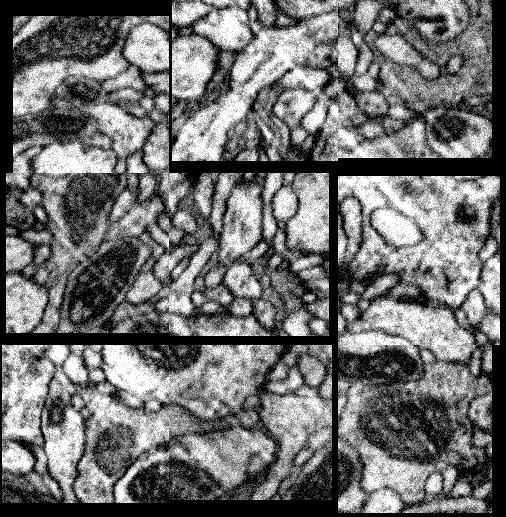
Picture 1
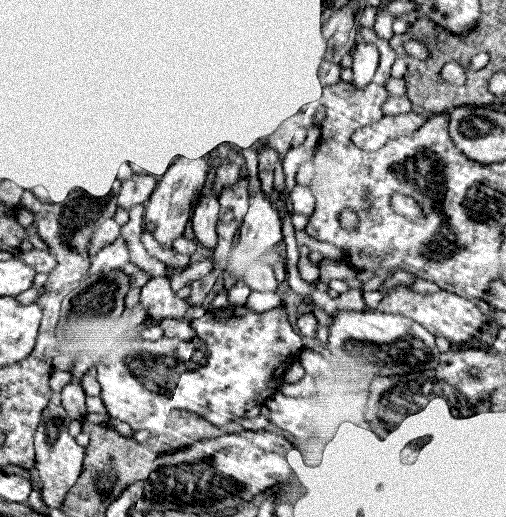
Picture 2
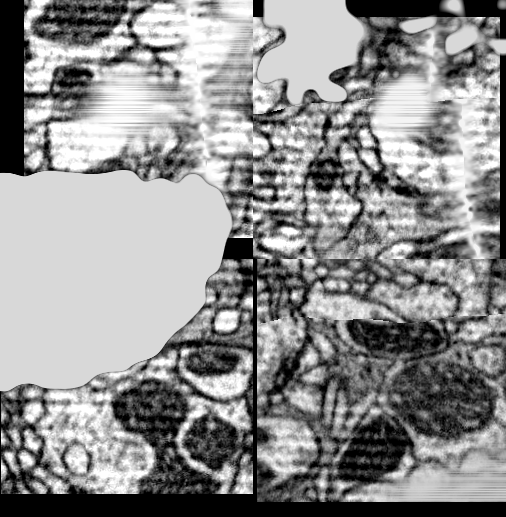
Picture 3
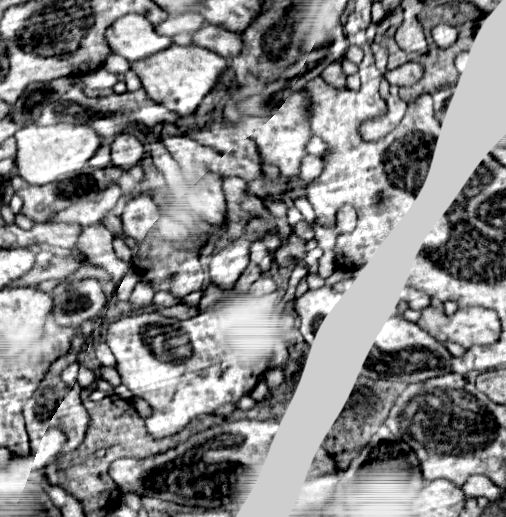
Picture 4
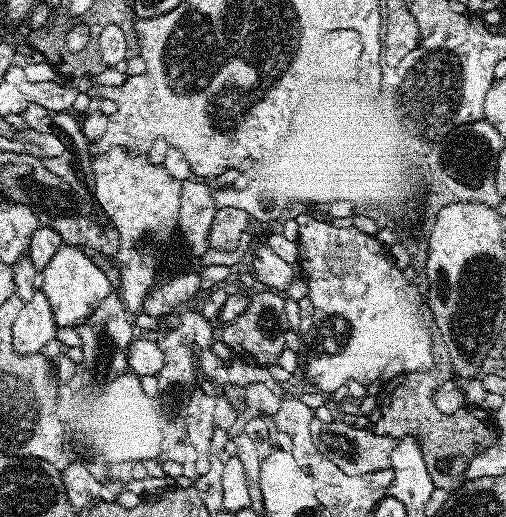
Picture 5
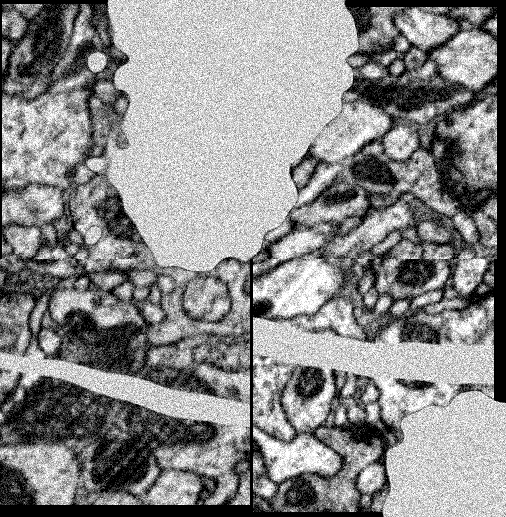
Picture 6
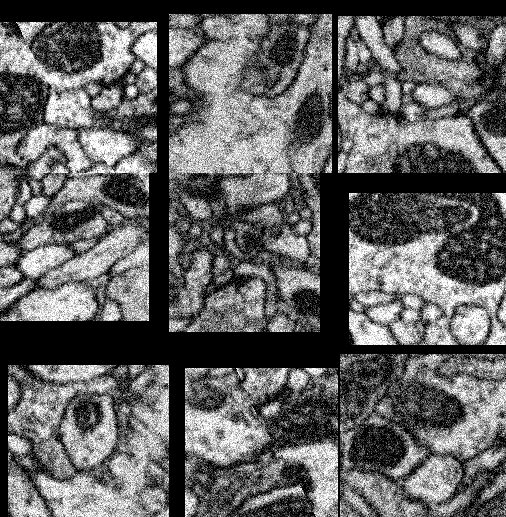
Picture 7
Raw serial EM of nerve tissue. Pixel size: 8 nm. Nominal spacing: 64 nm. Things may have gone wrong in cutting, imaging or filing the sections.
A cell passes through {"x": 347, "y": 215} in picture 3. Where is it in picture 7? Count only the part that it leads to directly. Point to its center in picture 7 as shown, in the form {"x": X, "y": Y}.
{"x": 89, "y": 434}

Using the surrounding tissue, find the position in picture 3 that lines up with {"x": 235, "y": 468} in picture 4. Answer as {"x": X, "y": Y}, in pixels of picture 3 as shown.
{"x": 264, "y": 464}

